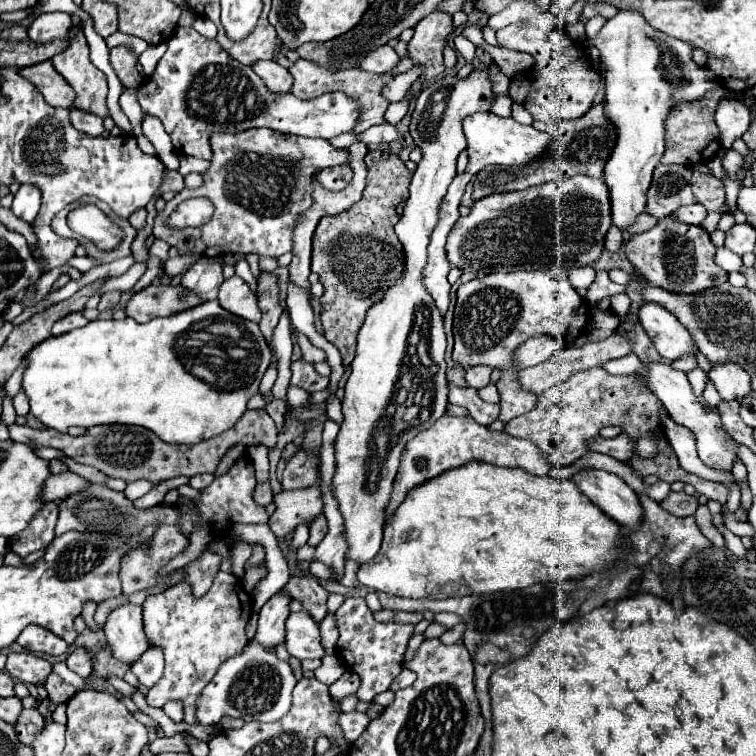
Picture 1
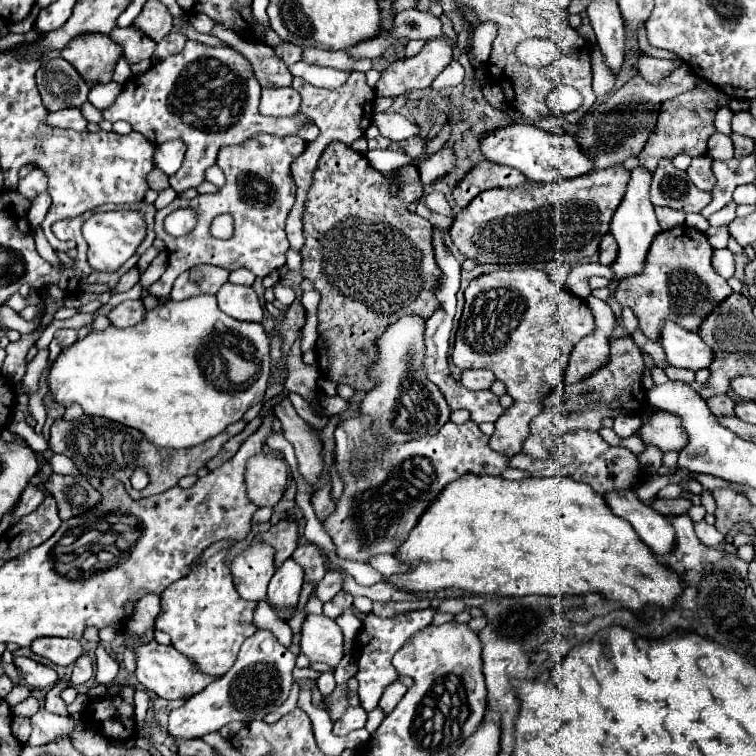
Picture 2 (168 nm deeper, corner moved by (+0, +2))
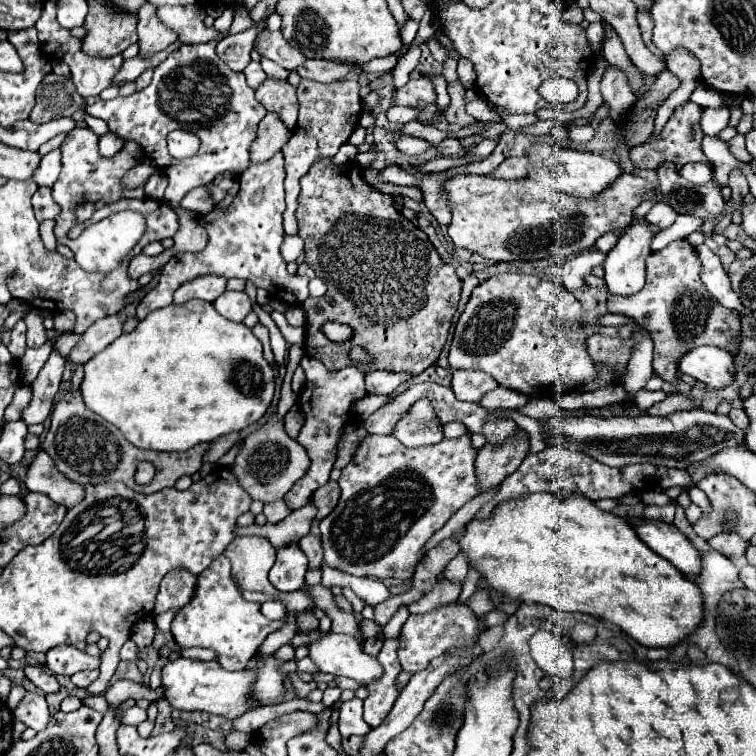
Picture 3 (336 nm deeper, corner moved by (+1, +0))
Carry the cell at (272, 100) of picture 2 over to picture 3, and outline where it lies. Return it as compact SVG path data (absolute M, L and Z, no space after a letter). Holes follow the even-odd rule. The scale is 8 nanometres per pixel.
M268 112L260 120L258 138L252 144L252 164L258 164L258 162L272 158L276 154L276 150L282 150L284 142L288 142L290 136L292 134L288 132L282 118L276 112Z

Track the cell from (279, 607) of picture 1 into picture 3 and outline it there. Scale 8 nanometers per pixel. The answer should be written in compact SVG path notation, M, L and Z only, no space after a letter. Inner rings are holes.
M288 546L278 550L276 562L270 570L270 582L280 592L294 592L304 586L304 574L308 570L308 562L298 546Z

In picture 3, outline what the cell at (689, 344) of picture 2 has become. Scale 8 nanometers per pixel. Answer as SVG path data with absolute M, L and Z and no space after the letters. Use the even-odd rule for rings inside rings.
M698 346L696 350L690 350L680 358L678 372L690 374L706 386L722 388L732 382L736 366L732 354L728 354L726 350Z

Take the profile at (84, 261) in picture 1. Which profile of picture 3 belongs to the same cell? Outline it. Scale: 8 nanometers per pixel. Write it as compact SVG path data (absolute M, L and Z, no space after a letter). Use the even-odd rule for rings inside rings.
M52 150L40 160L38 168L32 174L32 182L36 182L38 186L52 186L58 174L60 174L60 150Z

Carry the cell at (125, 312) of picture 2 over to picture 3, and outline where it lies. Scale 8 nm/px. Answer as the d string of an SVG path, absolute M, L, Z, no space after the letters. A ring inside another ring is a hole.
M112 314L108 318L98 320L84 332L82 340L72 348L68 358L76 364L86 362L92 354L96 354L96 352L104 350L108 344L112 344L122 334L122 330L124 330L124 320L120 314Z

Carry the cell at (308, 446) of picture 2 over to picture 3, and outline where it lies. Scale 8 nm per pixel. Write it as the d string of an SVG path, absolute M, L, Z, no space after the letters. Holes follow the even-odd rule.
M308 502L306 506L292 510L284 520L276 522L276 524L252 524L246 528L236 528L236 534L242 536L264 536L272 542L274 548L284 548L290 544L296 544L300 538L304 538L310 532L310 524L316 516L316 506L312 502Z

